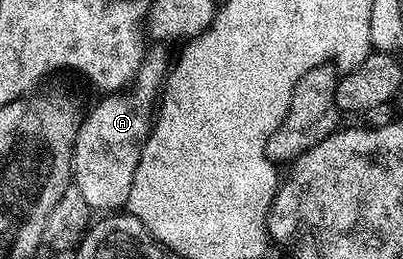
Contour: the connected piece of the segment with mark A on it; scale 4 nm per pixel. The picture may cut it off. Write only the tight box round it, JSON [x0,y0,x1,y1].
[71,48,170,211]

